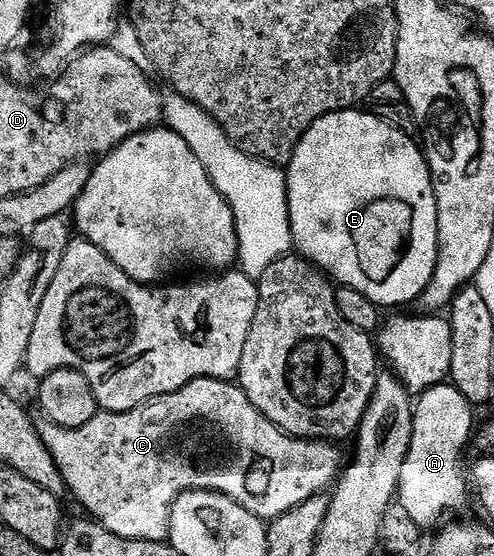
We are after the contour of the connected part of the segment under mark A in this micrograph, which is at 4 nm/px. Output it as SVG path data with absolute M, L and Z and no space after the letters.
M446 382L420 393L412 420L412 440L403 473L400 474L397 502L408 511L422 530L433 527L445 514L463 509L469 499L463 450L472 439L474 407L457 387Z

